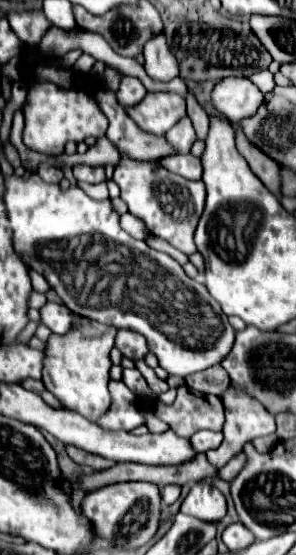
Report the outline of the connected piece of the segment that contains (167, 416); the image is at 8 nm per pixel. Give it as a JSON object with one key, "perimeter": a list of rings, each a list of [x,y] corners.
{"perimeter":[[[186,386],[178,388],[174,404],[156,402],[156,414],[184,438],[190,438],[198,430],[222,430],[224,426],[224,406],[220,398],[210,396],[208,406],[204,394],[192,394]]]}

